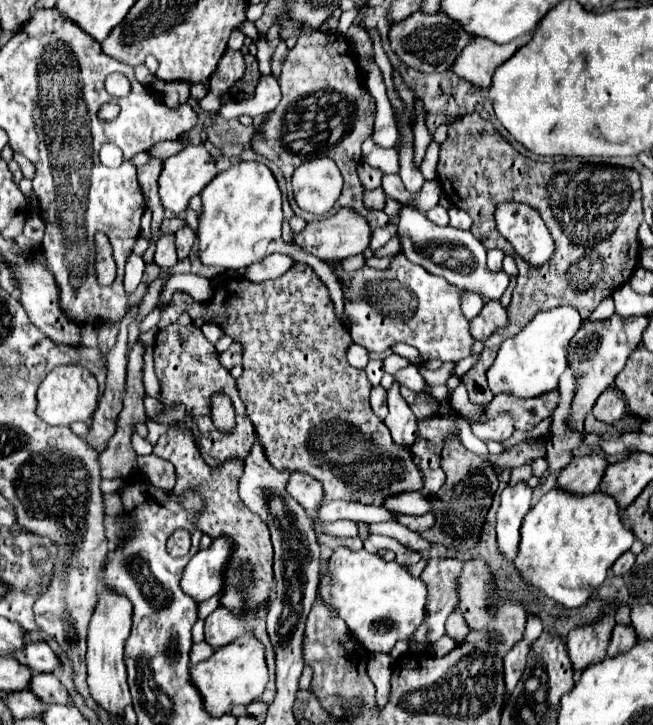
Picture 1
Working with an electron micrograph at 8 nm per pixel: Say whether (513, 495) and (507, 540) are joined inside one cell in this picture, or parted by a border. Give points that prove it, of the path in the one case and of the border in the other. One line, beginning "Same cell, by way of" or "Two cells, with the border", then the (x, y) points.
Same cell, by way of (513, 517)

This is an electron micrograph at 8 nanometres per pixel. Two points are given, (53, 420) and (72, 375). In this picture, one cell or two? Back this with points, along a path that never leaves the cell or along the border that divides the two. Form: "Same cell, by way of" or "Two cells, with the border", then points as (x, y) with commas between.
Same cell, by way of (63, 395)

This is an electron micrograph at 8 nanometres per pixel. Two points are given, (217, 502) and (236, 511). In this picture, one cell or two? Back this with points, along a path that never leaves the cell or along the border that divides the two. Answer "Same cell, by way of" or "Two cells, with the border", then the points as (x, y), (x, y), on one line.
Same cell, by way of (227, 506)

